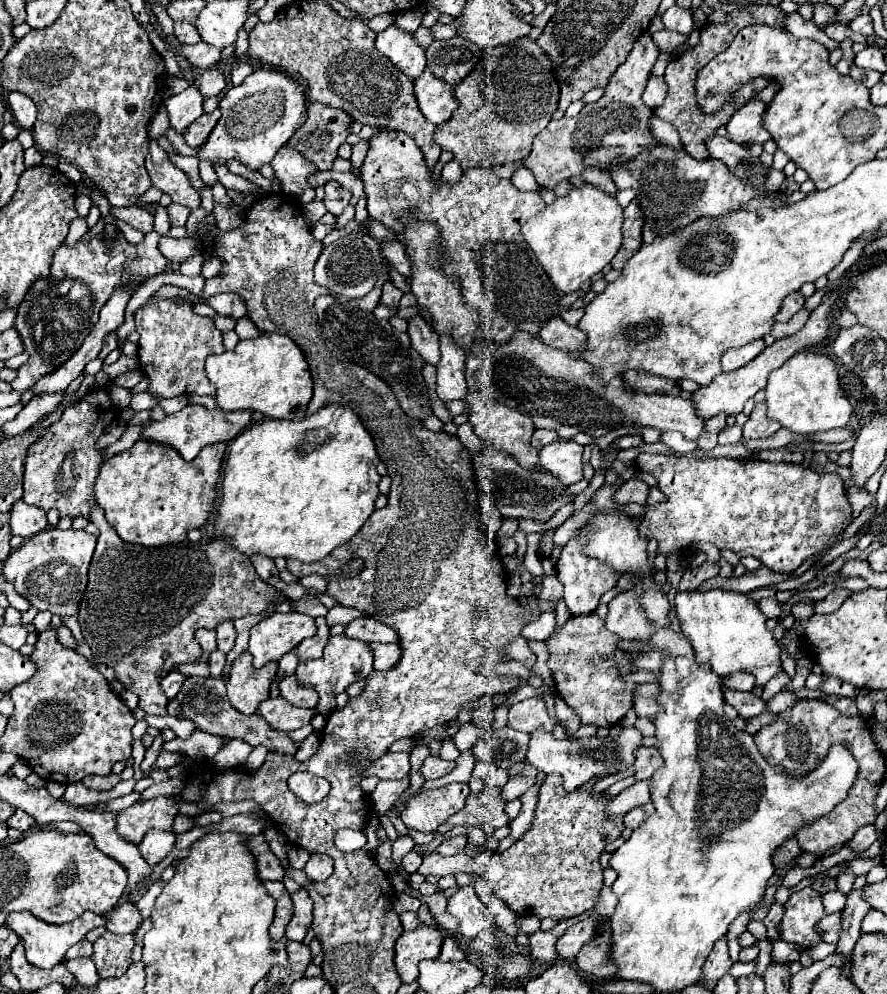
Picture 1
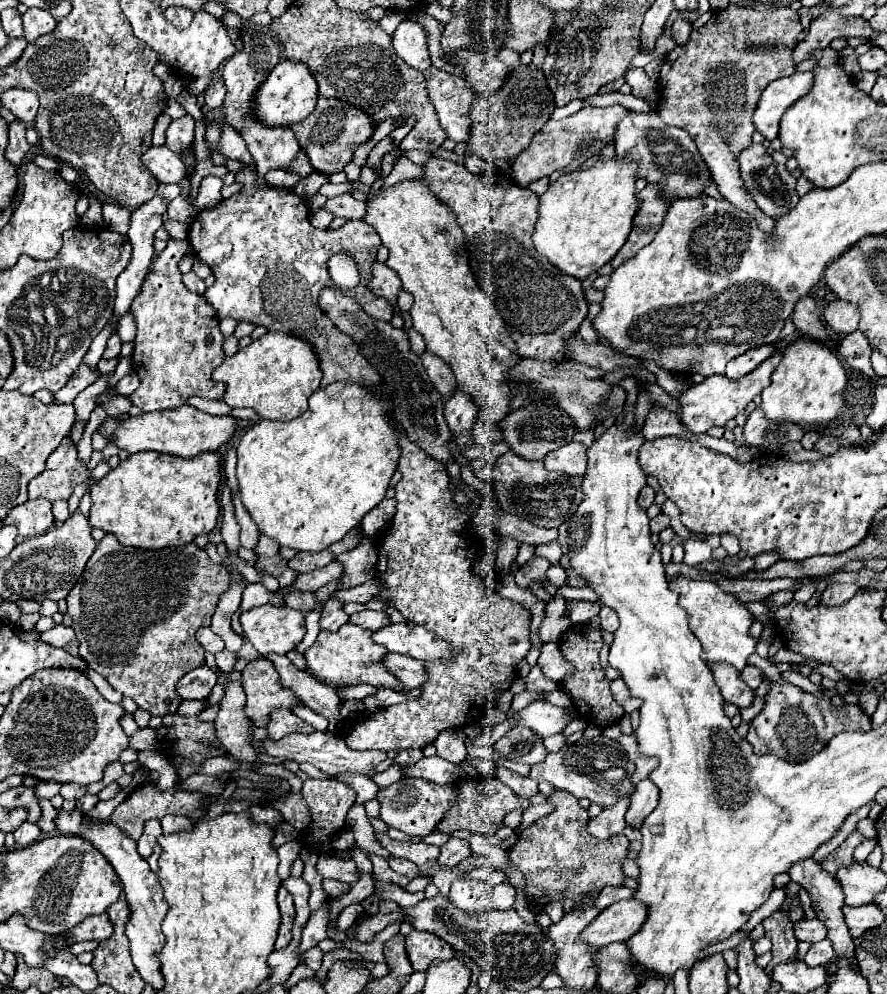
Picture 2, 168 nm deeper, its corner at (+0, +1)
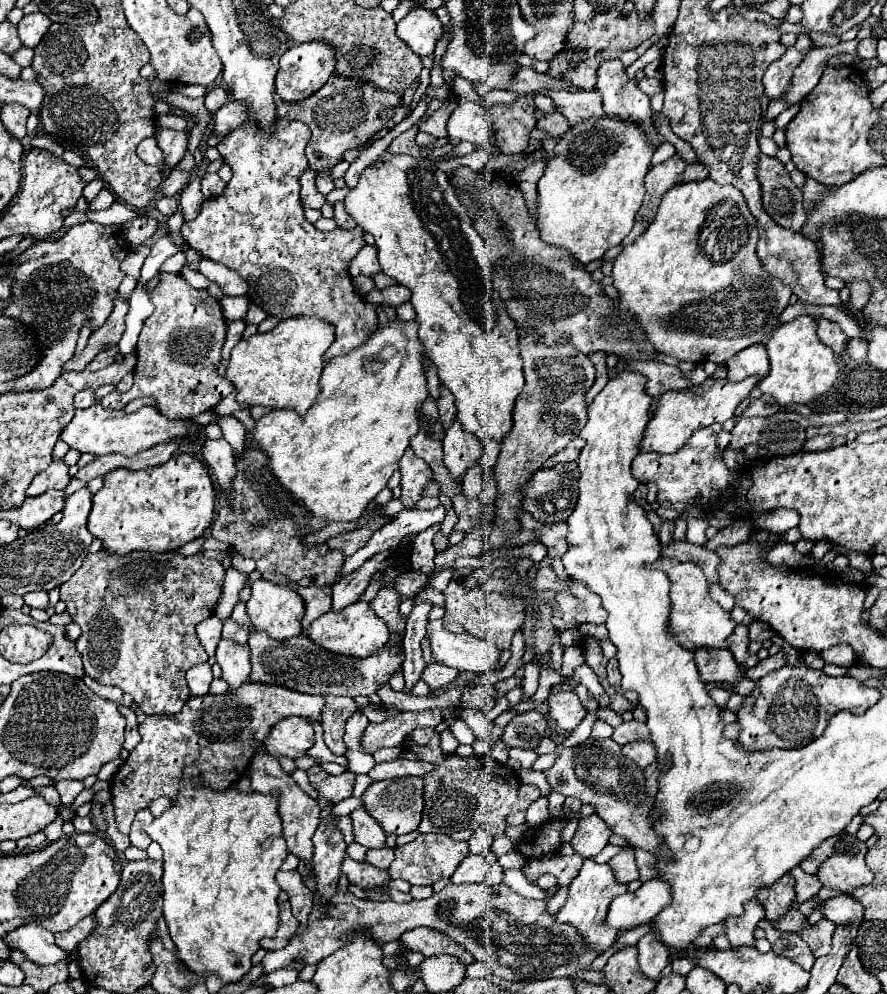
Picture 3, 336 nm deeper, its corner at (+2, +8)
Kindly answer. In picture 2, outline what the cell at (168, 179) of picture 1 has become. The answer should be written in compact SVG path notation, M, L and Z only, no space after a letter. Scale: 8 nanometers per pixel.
M161 145L161 147L151 147L149 151L145 151L141 155L141 161L157 177L159 183L177 183L183 189L181 195L189 197L189 187L191 185L189 185L187 169L185 169L179 155L175 155L165 145Z

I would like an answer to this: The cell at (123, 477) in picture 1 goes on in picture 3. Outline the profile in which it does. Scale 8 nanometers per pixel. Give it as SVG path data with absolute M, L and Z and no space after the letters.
M175 454L171 456L171 460L167 460L165 464L159 464L159 466L149 466L145 470L127 470L127 468L115 468L113 472L107 472L103 476L103 488L93 496L93 508L91 508L91 514L89 514L89 522L87 522L87 528L89 532L95 536L95 538L101 538L103 540L103 546L109 550L109 552L131 552L131 550L149 550L149 552L167 552L167 550L177 550L181 546L185 546L187 542L199 538L211 524L213 520L213 512L215 512L215 490L213 490L213 484L211 484L211 478L209 478L209 472L207 472L207 466L191 456L191 454Z

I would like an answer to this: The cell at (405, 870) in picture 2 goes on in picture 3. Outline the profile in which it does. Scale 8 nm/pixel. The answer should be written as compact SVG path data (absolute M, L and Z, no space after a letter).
M385 846L385 848L379 848L379 850L369 850L369 852L367 852L367 858L365 858L365 862L373 864L375 868L389 870L389 866L391 866L393 858L395 858L395 850Z

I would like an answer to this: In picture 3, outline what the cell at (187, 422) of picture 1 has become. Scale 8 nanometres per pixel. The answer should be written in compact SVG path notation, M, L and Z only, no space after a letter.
M95 404L85 410L75 410L73 420L65 426L65 432L61 432L61 440L65 440L71 448L79 452L91 452L97 456L111 454L111 452L135 456L145 448L153 448L157 444L169 444L173 440L197 434L199 430L201 426L193 424L191 420L165 418L155 406L143 406L133 414L125 414L123 410L107 410L101 404Z

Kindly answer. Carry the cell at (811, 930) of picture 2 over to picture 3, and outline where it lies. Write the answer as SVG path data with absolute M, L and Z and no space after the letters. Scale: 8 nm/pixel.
M791 908L787 914L785 914L785 918L781 918L779 922L777 922L777 930L783 930L783 932L799 932L801 928L805 926L805 916L799 912L799 910L795 910L795 908Z

